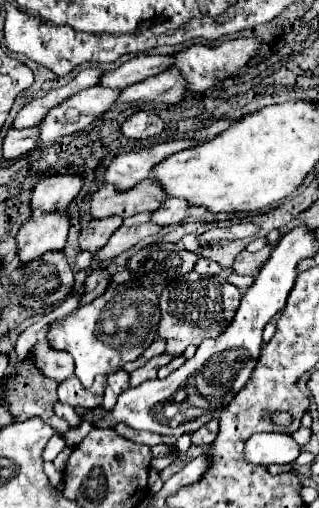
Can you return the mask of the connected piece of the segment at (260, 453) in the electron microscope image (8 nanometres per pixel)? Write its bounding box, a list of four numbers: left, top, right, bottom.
[245,434,301,464]

